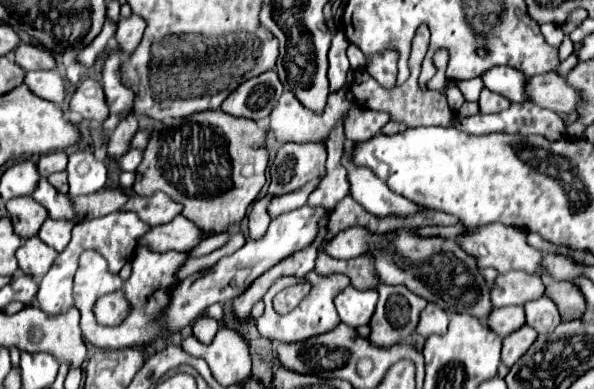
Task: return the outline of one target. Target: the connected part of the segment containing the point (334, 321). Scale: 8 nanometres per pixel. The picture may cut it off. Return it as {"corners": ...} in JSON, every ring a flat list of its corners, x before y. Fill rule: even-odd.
{"corners":[[314,271,306,275,306,281,310,283,310,293,304,297,304,301,288,315,278,315,272,307,272,299,278,291,282,291,286,287,286,277,278,279,270,289,268,293,264,295,264,303,266,303,266,309,264,309,264,315,259,317,256,322,256,327,260,331,262,337,270,339,270,341,284,341,284,343,298,343,298,341,304,341,304,339,310,339,310,337,316,337,316,335,322,335,322,333,328,333,332,331,338,323,340,323,340,317,336,315,336,309,334,309,334,297,350,285,350,279,346,275,332,275,332,277,320,277,316,275]]}

